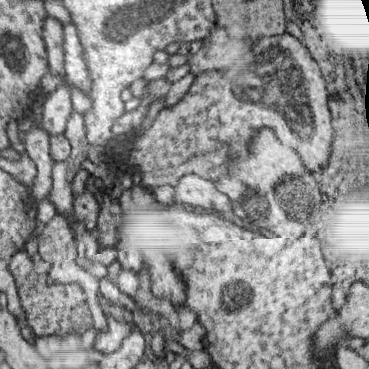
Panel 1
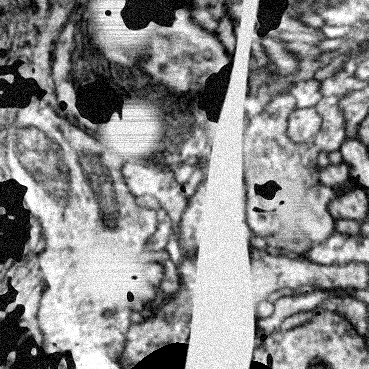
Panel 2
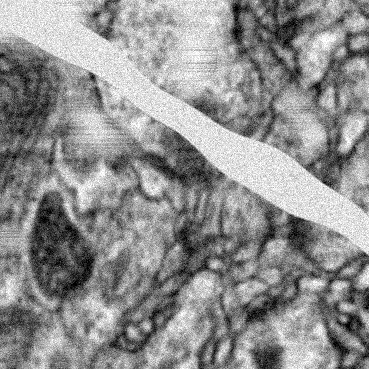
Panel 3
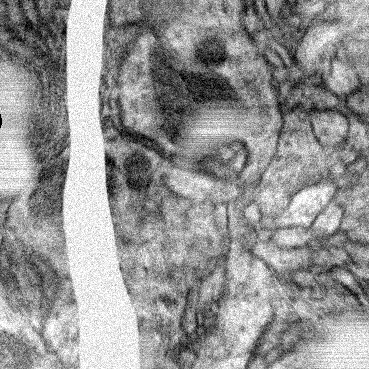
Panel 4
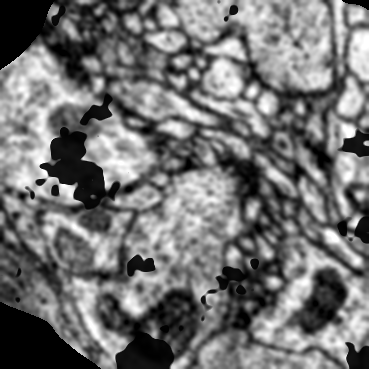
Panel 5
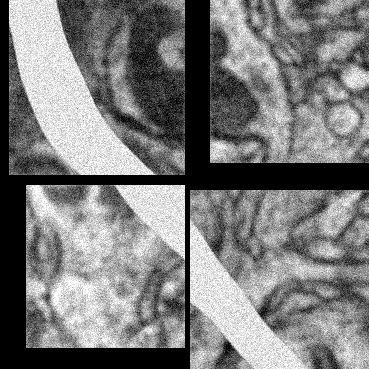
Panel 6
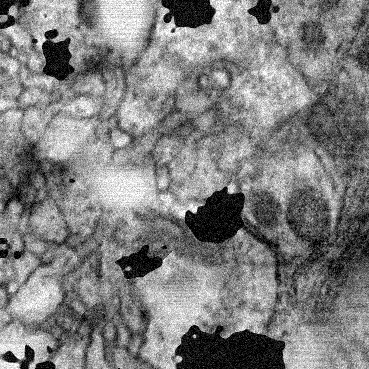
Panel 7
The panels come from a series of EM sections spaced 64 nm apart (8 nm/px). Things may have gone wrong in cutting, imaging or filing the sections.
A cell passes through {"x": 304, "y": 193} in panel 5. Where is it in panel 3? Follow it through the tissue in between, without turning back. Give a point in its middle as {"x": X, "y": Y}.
{"x": 246, "y": 291}

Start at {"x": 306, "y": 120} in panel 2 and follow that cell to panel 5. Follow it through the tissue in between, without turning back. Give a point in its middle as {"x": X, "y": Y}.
{"x": 222, "y": 78}

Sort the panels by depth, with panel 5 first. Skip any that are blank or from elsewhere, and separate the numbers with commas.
5, 1, 3, 7, 4, 6, 2

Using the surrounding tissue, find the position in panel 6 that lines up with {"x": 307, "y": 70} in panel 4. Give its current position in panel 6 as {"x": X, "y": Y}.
{"x": 320, "y": 69}

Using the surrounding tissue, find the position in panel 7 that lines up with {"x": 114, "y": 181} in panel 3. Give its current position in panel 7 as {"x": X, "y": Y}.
{"x": 271, "y": 186}

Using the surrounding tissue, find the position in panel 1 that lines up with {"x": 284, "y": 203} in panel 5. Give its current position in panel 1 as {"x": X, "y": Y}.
{"x": 93, "y": 110}

